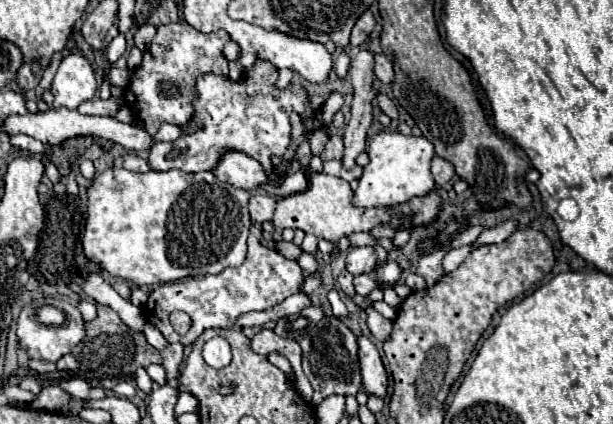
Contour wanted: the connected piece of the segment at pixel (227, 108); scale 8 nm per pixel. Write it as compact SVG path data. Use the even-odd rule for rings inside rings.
M256 59L254 67L238 81L232 81L228 75L200 73L194 85L196 101L192 103L194 115L190 121L202 127L188 135L180 135L176 141L154 143L148 157L150 167L154 171L212 171L226 151L240 151L256 159L268 173L272 173L274 165L270 163L270 155L282 157L290 145L290 115L298 113L304 117L310 109L310 95L304 87L290 83L286 89L278 89L276 79L278 69L264 59Z

